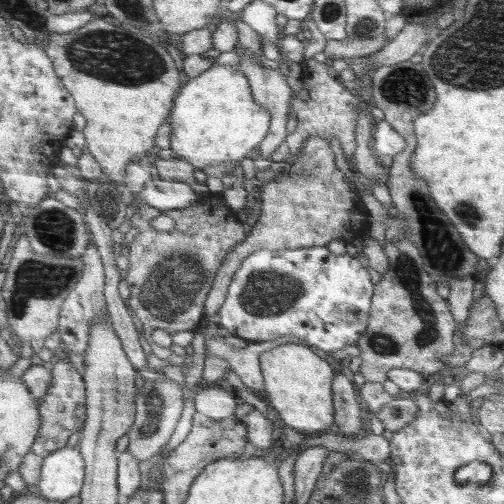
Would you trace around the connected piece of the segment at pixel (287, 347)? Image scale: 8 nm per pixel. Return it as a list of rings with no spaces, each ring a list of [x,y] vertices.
[[[291,342],[260,354],[259,364],[264,379],[265,390],[263,393],[270,405],[276,410],[279,420],[302,433],[312,434],[313,432],[327,432],[334,429],[335,406],[332,406],[332,392],[330,390],[334,388],[332,380],[335,380],[336,372],[332,370],[332,366],[326,360],[316,356],[310,347],[303,342]]]

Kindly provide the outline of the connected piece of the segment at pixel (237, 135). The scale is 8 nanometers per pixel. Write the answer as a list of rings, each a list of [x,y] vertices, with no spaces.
[[[218,66],[202,72],[180,90],[169,118],[170,151],[186,159],[195,170],[229,160],[242,160],[270,132],[271,114],[256,102],[248,77],[234,66]]]

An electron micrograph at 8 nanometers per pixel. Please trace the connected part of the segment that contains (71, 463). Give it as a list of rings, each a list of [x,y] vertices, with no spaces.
[[[65,446],[44,457],[38,492],[46,500],[64,502],[76,498],[82,492],[84,482],[83,455],[77,446]]]

